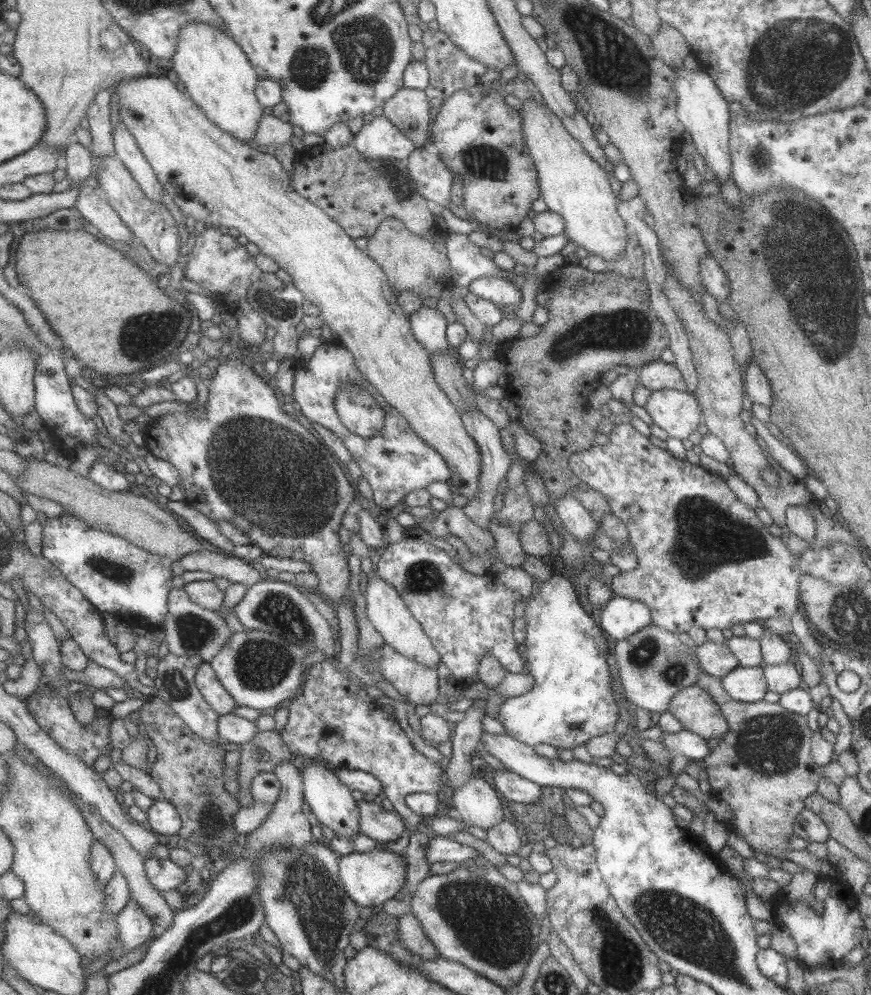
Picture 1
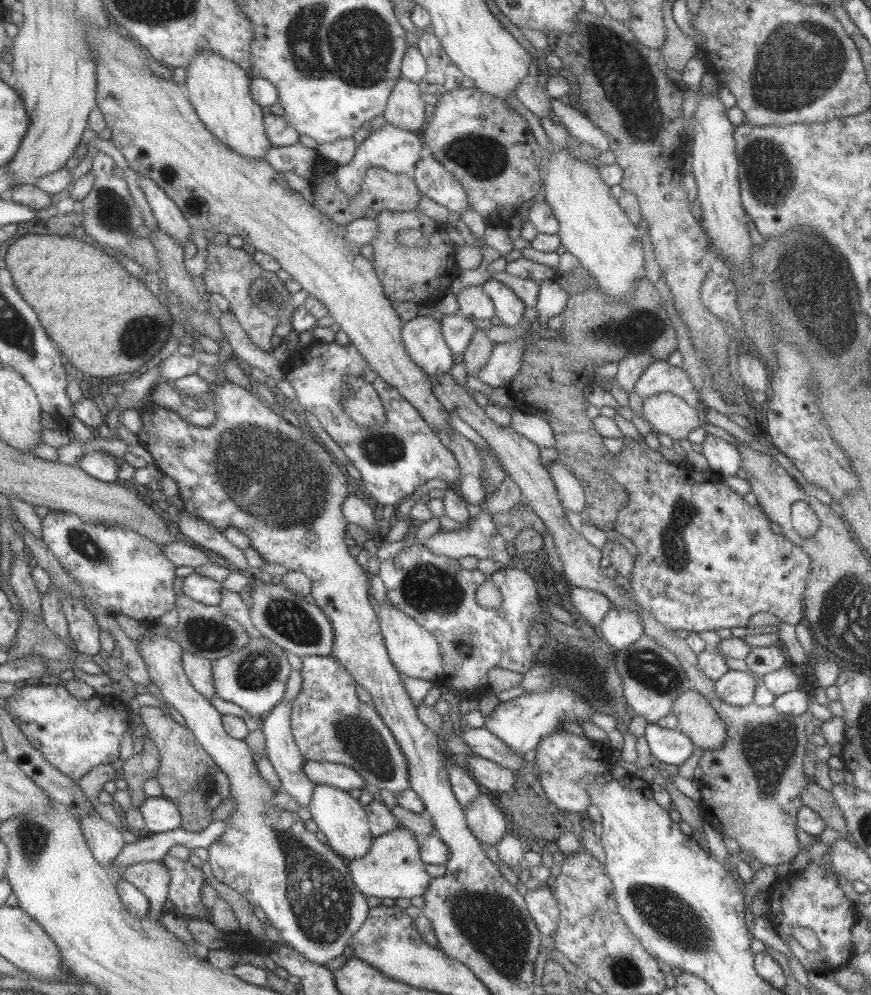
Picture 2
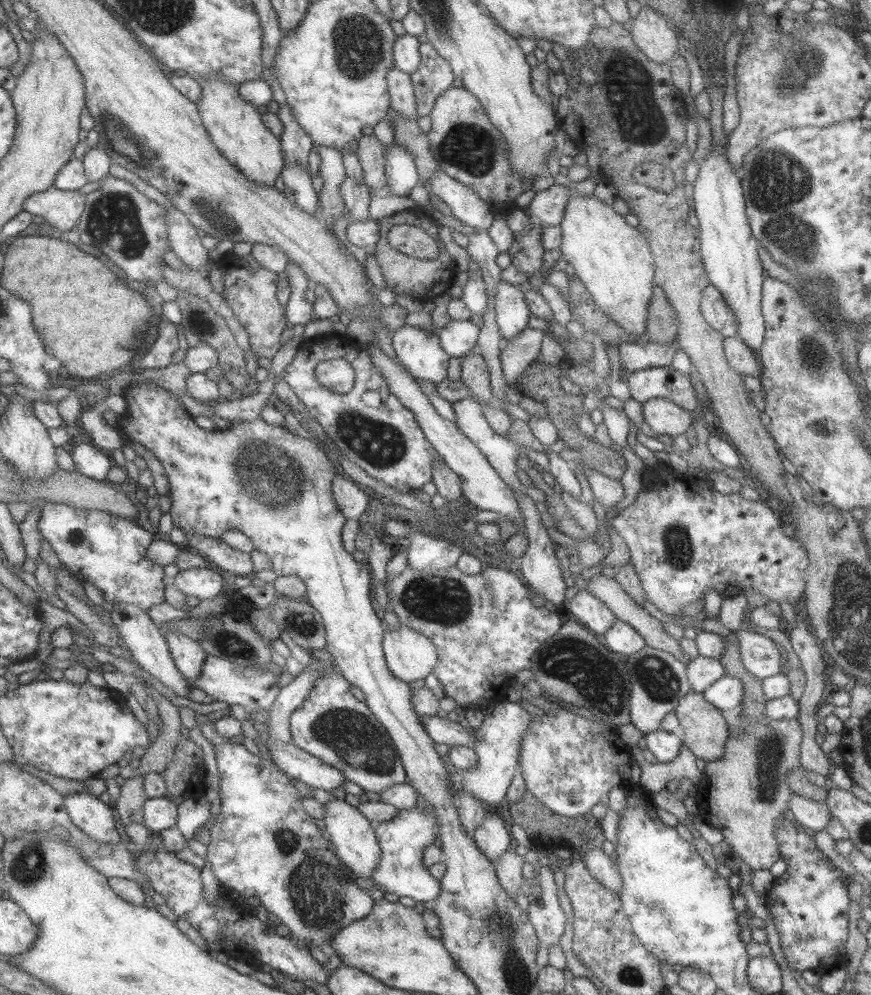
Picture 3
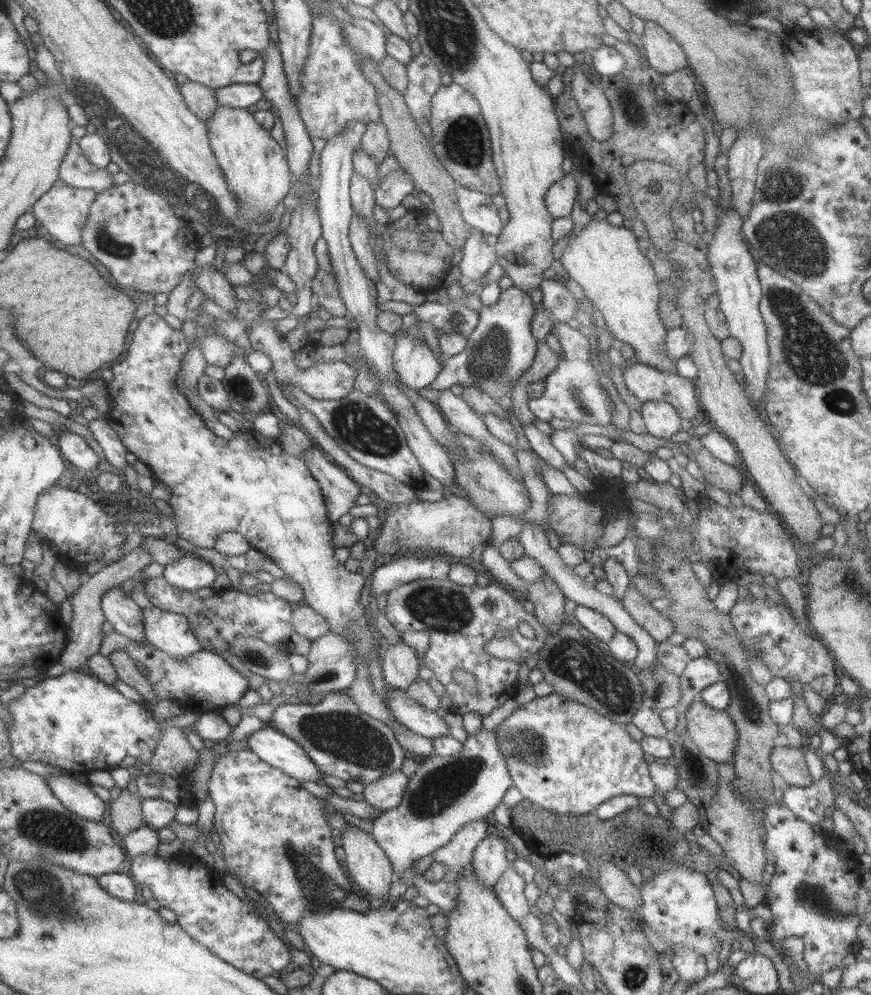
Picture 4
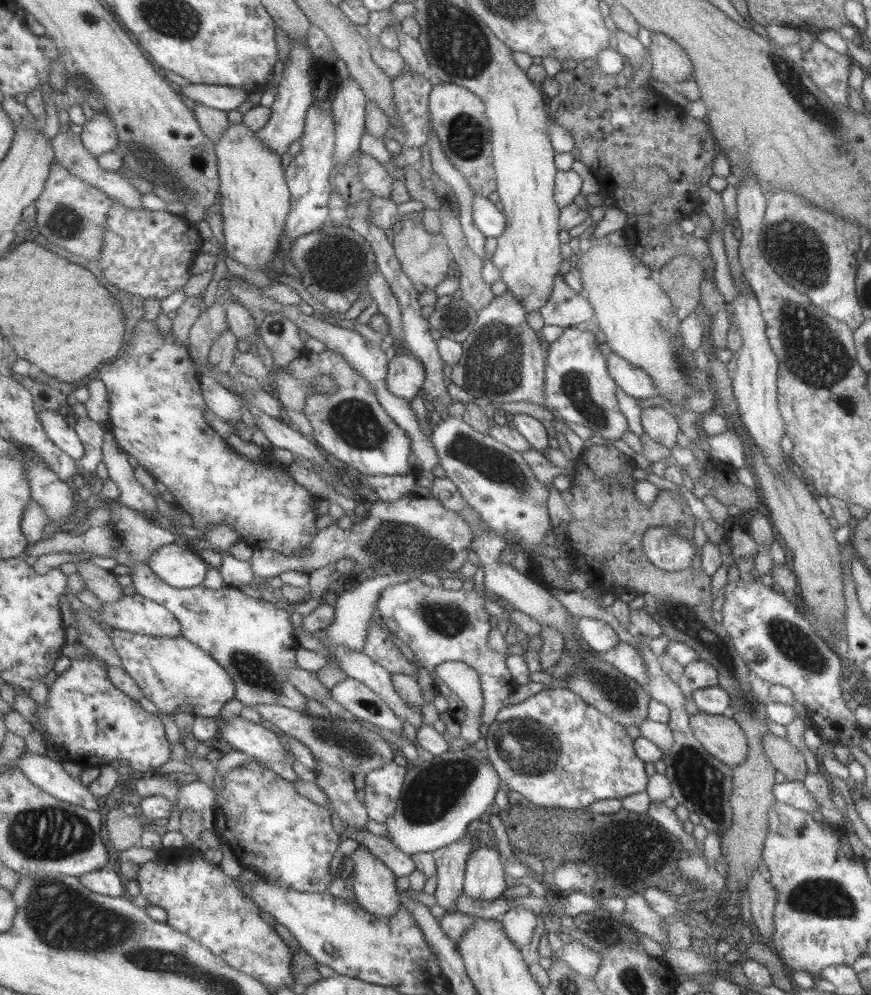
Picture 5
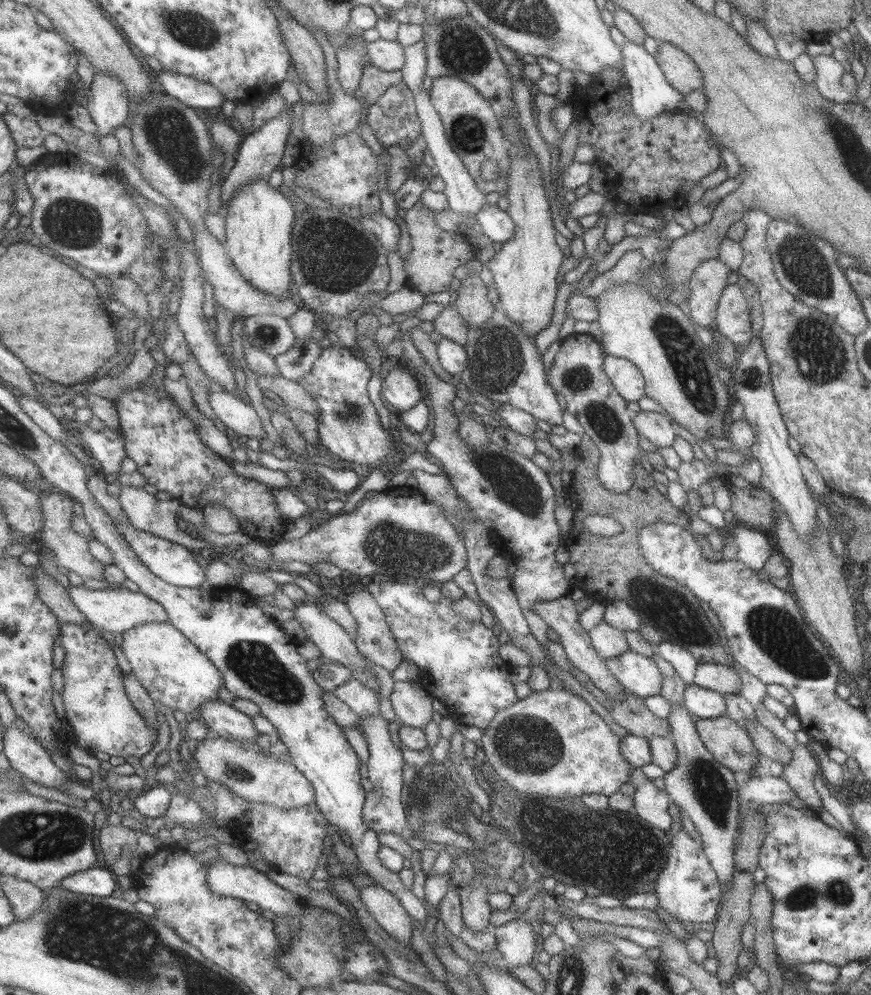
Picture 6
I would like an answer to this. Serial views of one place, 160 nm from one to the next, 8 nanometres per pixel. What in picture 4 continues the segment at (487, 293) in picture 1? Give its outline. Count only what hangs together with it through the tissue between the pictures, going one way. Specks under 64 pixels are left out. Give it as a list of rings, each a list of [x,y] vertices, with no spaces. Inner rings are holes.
[[[509,287],[502,291],[498,299],[489,308],[481,308],[478,314],[478,322],[473,331],[466,336],[465,348],[459,354],[444,359],[444,365],[438,370],[433,382],[426,386],[431,391],[449,389],[453,384],[465,388],[466,386],[476,386],[485,394],[493,396],[503,396],[509,393],[507,386],[515,381],[531,366],[534,354],[536,353],[536,340],[531,332],[530,323],[535,316],[534,307],[528,293],[515,287]]]

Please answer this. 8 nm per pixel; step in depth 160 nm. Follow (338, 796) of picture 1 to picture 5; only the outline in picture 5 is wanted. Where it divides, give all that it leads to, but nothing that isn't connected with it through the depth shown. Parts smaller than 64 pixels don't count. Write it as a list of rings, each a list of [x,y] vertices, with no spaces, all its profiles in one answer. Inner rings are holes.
[[[361,845],[350,858],[355,871],[352,883],[356,903],[367,914],[390,918],[400,905],[396,876]]]

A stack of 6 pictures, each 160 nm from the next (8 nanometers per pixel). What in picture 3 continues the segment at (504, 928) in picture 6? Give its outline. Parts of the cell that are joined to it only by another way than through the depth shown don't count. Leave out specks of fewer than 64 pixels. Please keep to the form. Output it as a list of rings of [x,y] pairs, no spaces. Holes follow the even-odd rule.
[[[508,848],[492,863],[498,883],[511,900],[515,900],[517,890],[521,889],[525,884],[525,879],[521,875],[521,865],[523,862],[524,858],[521,850]]]

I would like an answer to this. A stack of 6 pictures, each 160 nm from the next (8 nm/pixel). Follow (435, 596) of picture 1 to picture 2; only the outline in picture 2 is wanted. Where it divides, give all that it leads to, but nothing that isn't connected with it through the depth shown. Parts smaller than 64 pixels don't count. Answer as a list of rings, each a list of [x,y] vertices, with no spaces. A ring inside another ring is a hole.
[[[407,546],[395,554],[395,558],[381,561],[378,576],[386,590],[386,601],[435,637],[442,657],[442,674],[447,676],[443,682],[462,696],[476,698],[477,694],[481,694],[488,682],[487,672],[493,668],[525,674],[532,666],[533,655],[527,634],[537,620],[537,614],[542,616],[542,613],[538,607],[537,585],[527,572],[502,566],[489,576],[502,598],[500,608],[496,610],[483,608],[475,602],[475,590],[487,577],[477,569],[461,568],[455,560],[433,555],[425,546]]]

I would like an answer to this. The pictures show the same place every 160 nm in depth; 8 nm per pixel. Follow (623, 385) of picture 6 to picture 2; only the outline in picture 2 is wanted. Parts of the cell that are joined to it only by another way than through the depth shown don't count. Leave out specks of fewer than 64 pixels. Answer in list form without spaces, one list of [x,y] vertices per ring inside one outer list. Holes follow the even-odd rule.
[[[654,360],[649,364],[639,378],[636,378],[632,391],[642,398],[668,392],[678,396],[689,406],[696,407],[698,404],[699,394],[687,373],[680,366],[671,366],[666,360]]]

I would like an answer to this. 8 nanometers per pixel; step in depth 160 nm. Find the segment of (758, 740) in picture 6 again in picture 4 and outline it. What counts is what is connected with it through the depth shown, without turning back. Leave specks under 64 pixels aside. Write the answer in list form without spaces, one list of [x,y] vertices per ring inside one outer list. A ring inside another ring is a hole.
[[[777,742],[771,749],[768,759],[772,770],[777,772],[788,786],[803,788],[812,783],[800,748]]]

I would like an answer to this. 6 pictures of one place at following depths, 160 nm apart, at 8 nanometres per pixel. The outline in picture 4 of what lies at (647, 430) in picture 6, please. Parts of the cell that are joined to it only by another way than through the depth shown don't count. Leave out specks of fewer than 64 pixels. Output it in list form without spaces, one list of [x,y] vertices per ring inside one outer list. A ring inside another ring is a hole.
[[[663,401],[644,402],[639,414],[642,416],[647,433],[666,442],[673,434],[686,427],[676,410]]]

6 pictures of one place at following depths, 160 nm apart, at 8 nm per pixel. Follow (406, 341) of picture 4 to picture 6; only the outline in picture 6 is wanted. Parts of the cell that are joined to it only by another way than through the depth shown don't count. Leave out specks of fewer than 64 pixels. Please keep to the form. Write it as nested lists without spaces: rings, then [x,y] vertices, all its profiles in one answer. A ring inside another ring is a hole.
[[[400,362],[394,369],[391,369],[380,386],[381,399],[389,409],[402,413],[415,406],[417,400],[424,399],[424,391],[414,373]]]

